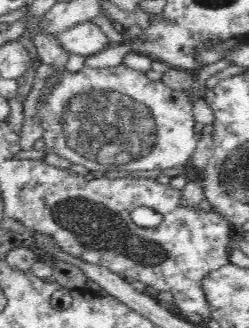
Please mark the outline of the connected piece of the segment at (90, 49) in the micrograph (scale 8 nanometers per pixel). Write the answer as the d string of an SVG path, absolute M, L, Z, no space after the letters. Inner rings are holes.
M93 22L78 23L57 35L61 47L70 54L90 56L103 49L109 42L105 33Z

